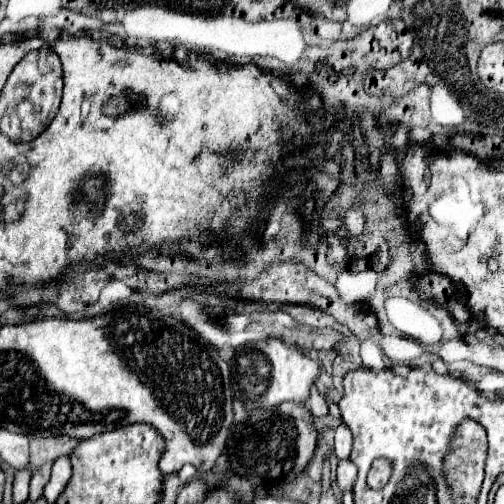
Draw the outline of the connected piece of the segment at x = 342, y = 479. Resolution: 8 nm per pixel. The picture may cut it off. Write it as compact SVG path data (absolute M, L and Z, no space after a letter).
M341 460L337 466L337 484L341 490L351 488L355 482L355 466L351 464L351 460Z

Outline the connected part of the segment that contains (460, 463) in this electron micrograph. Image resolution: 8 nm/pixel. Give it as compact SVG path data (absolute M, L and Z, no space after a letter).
M463 420L455 430L443 464L443 470L449 470L447 482L457 498L477 498L485 476L485 456L485 428L475 420Z

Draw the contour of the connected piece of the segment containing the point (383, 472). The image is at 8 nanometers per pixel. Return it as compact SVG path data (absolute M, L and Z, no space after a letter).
M379 458L379 460L373 462L373 466L371 466L371 470L369 470L367 484L369 484L373 490L379 490L379 488L383 488L383 486L387 484L389 476L391 476L391 462Z

